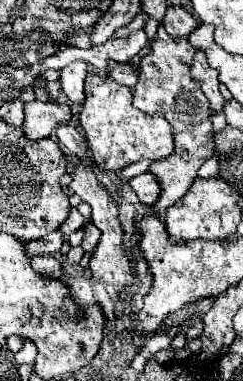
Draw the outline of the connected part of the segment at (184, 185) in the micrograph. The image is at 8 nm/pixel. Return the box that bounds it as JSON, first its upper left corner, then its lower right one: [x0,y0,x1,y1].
[150,121,216,217]

